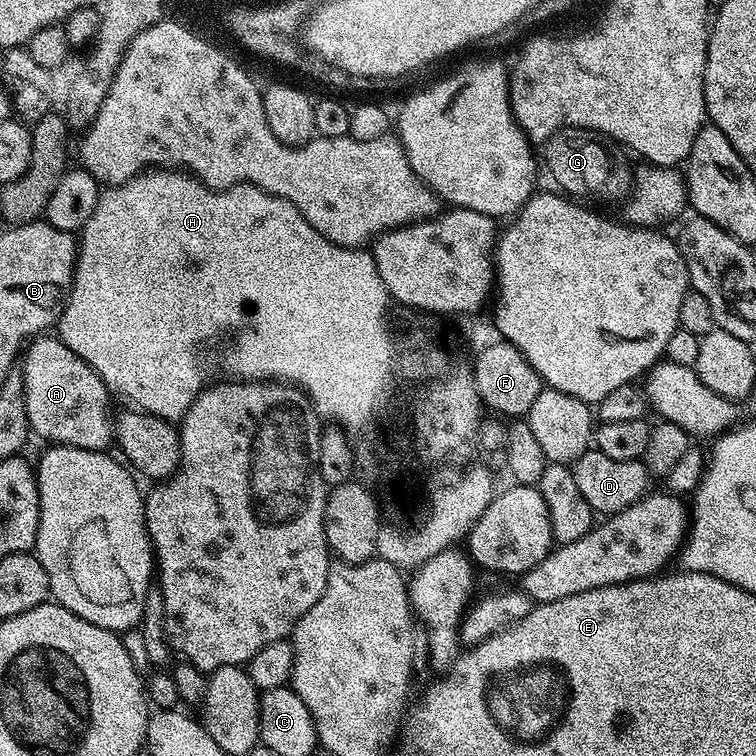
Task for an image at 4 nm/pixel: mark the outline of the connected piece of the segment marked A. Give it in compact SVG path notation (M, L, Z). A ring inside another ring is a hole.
M41 334L27 345L22 365L26 418L35 435L53 445L65 444L95 452L113 447L114 412L108 409L110 389L74 350L67 348L55 335Z

